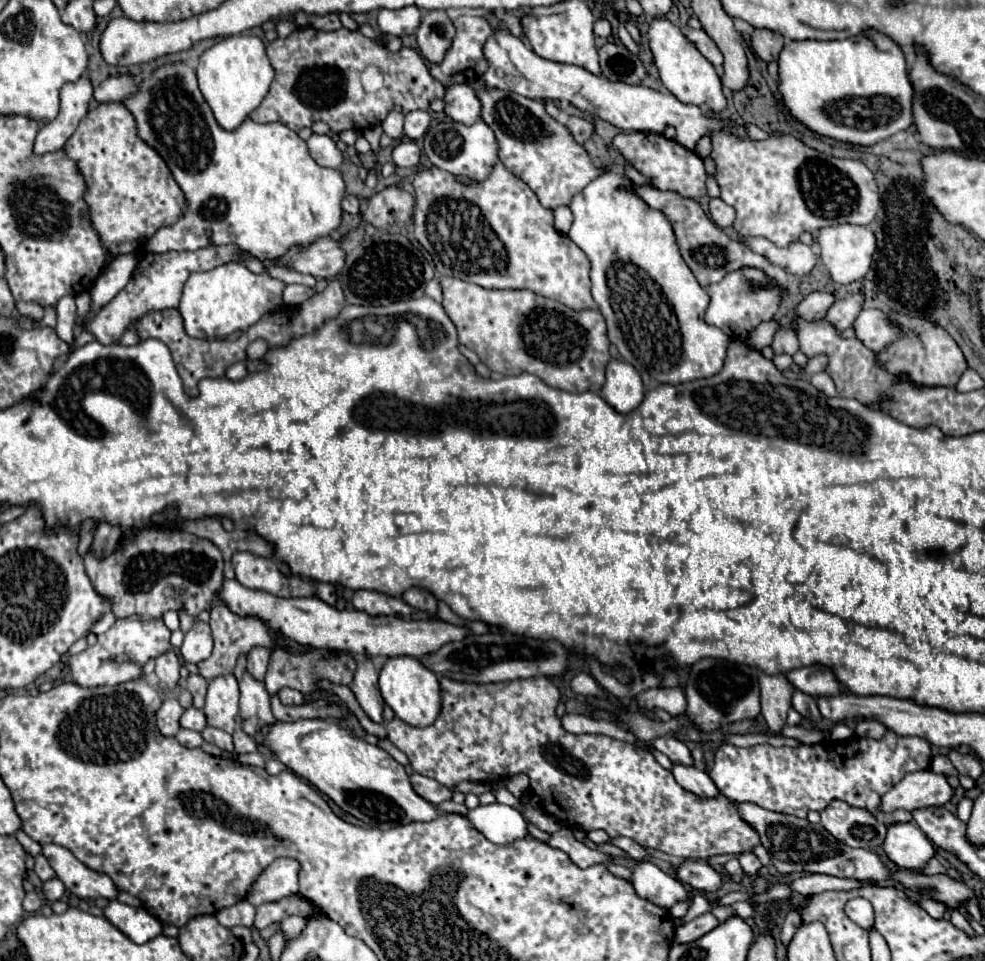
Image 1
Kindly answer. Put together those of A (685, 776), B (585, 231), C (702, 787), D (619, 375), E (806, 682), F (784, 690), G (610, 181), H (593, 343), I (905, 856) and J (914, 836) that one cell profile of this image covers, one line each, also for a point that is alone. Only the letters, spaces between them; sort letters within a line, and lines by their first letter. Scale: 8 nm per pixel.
A C
B G
D
E
F
H
I J

